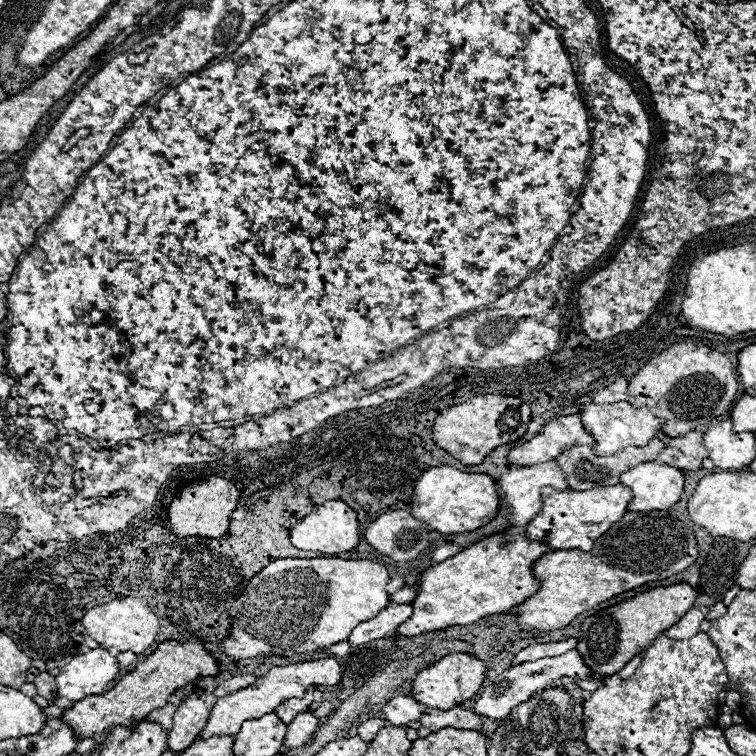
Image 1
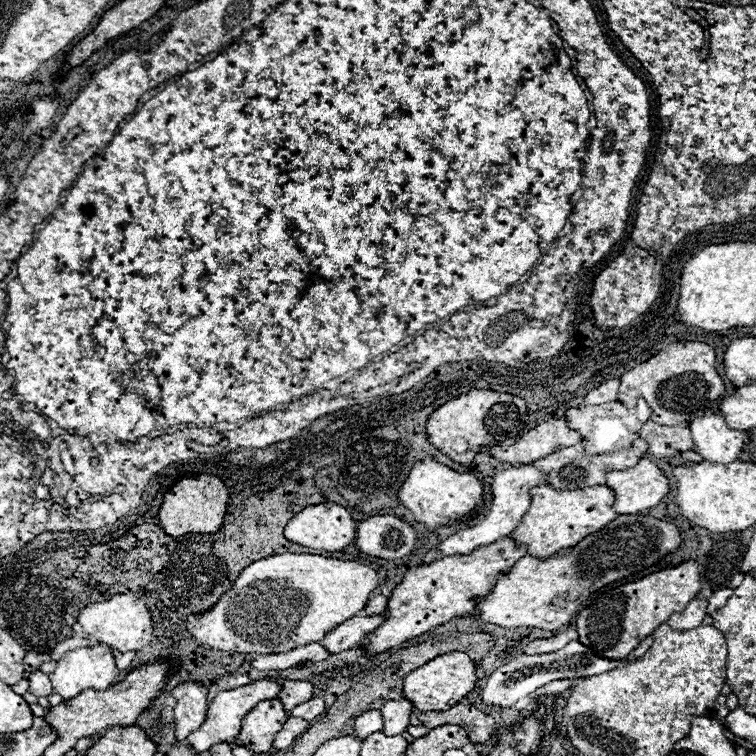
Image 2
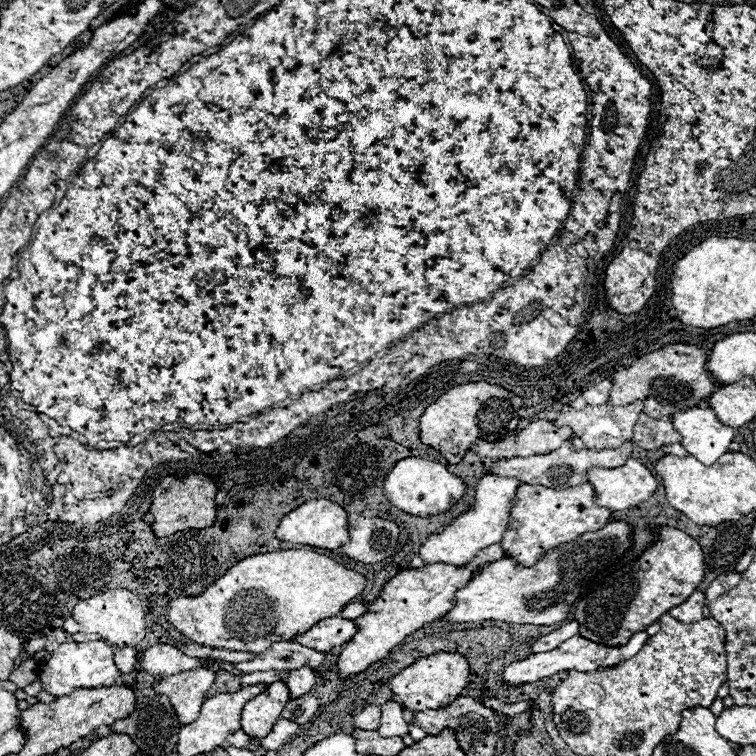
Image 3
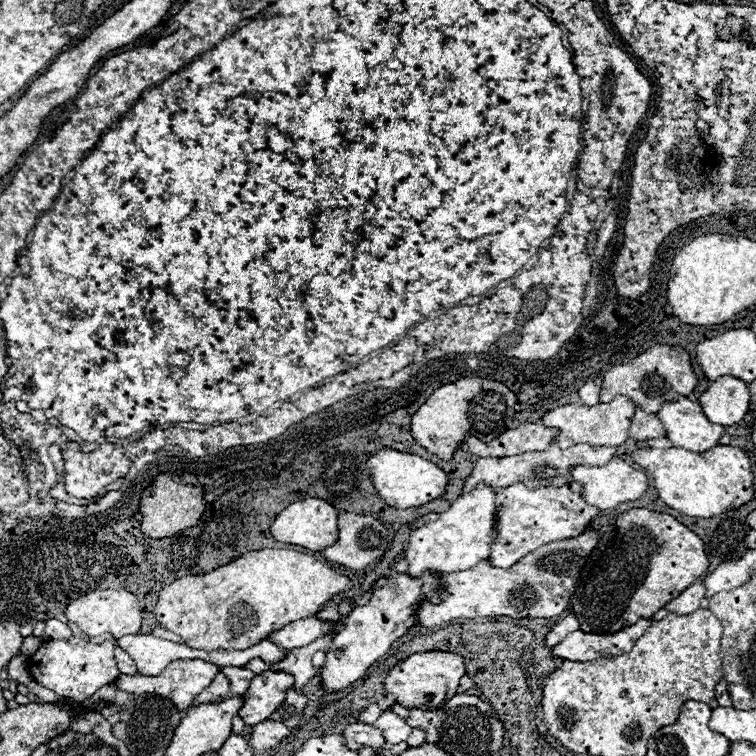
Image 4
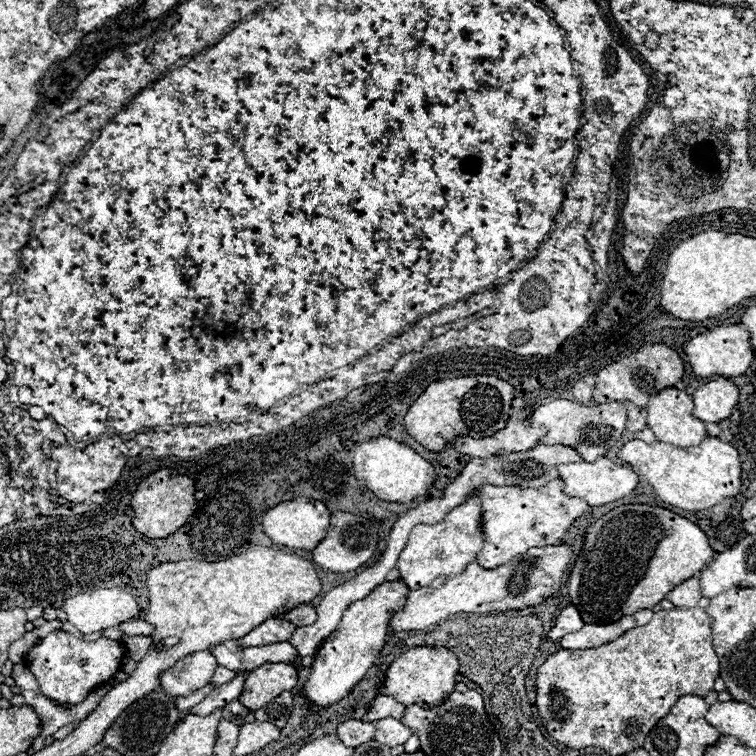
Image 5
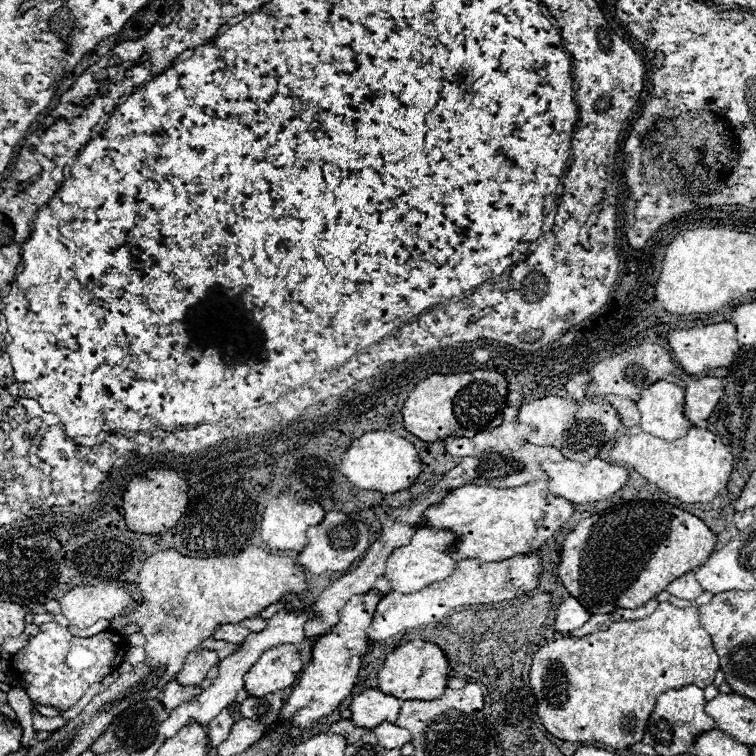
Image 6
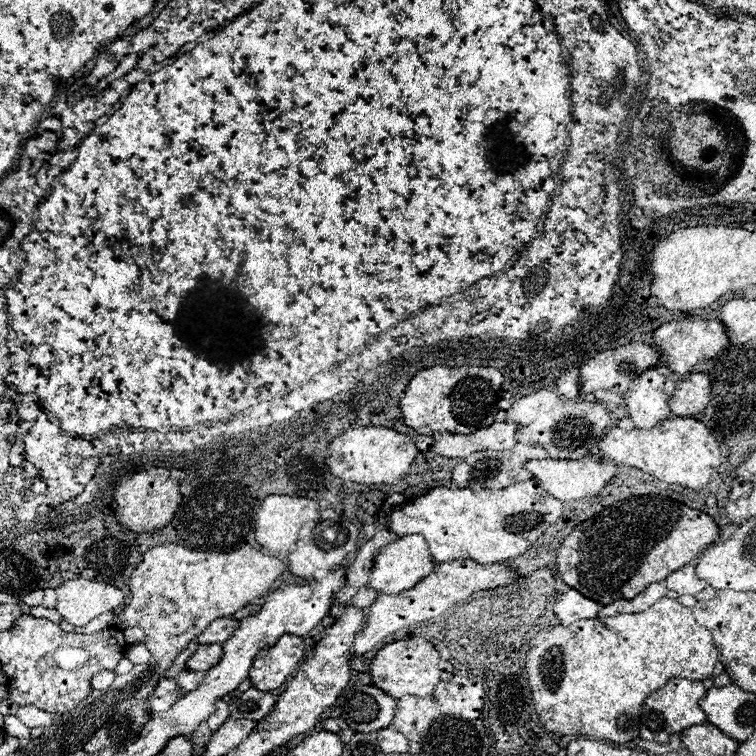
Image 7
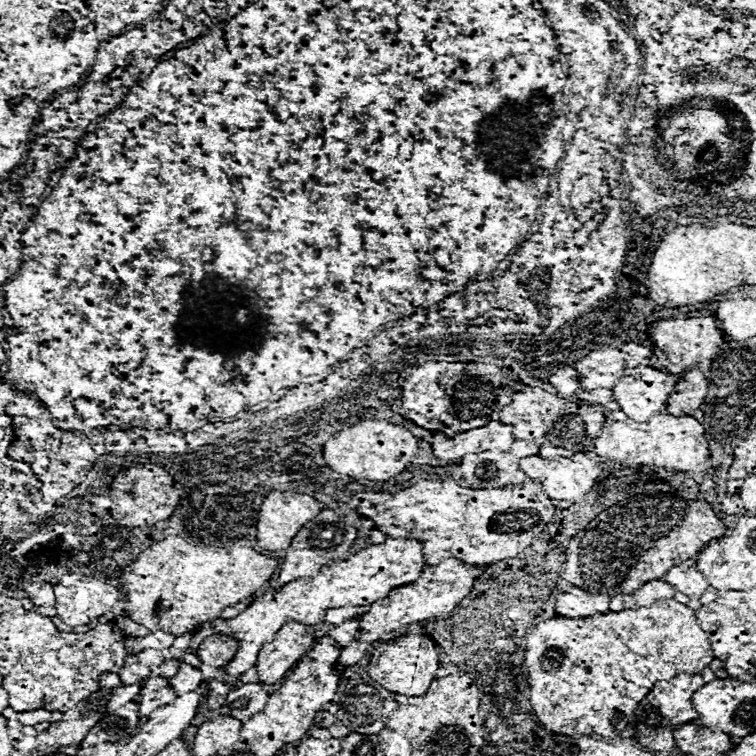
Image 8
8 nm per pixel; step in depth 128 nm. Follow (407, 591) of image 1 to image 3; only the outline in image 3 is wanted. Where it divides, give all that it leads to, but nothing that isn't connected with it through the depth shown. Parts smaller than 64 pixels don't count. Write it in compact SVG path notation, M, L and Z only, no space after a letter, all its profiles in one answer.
M356 600L356 602L350 602L350 606L346 606L346 610L342 610L340 616L348 618L348 620L354 620L354 618L358 618L364 612L366 612L366 606L362 606L362 602Z

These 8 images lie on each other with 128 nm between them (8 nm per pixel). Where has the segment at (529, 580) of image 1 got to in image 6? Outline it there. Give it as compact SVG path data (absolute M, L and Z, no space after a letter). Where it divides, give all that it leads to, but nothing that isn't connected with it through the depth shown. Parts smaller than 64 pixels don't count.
M368 592L362 596L354 596L346 602L340 614L340 622L314 642L312 658L308 666L302 670L298 684L292 688L290 696L286 698L280 716L274 722L274 728L280 722L292 722L298 728L306 728L316 720L320 720L322 716L328 716L332 710L336 710L338 704L352 692L362 664L362 656L368 650L366 628L372 624L372 616L380 600L382 594Z

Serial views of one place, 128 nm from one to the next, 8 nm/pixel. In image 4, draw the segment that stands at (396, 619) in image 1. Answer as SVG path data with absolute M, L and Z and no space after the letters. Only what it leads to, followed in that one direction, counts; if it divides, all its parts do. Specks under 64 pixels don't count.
M304 618L298 622L286 624L282 630L272 632L268 638L270 642L278 642L278 646L306 646L312 640L316 640L320 634L324 634L330 628L332 622L320 622L318 618Z

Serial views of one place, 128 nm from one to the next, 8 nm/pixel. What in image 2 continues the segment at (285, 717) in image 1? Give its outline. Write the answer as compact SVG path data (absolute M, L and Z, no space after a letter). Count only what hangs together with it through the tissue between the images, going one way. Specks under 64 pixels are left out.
M278 680L278 682L282 684L280 700L286 712L290 712L294 706L306 702L312 696L312 684L306 680Z

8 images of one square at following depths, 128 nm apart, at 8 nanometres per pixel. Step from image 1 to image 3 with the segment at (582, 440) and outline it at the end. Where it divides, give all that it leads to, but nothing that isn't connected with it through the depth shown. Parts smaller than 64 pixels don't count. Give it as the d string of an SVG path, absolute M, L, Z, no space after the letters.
M536 420L530 426L526 426L524 430L520 430L514 438L510 436L510 438L498 440L498 442L478 440L478 442L474 442L472 450L482 458L492 458L492 460L516 458L516 456L526 458L532 454L548 454L570 438L572 438L570 426L556 428L548 420Z

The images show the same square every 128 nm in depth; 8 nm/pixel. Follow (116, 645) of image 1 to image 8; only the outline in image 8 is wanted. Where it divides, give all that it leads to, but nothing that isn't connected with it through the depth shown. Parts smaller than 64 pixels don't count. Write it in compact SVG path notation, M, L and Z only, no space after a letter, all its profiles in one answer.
M72 572L54 584L54 596L58 616L66 624L78 626L108 612L108 608L118 602L120 590L92 576Z

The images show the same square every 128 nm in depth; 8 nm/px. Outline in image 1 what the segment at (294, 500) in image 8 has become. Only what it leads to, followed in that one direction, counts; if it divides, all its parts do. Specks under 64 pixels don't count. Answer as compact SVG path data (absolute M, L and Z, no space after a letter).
M328 500L326 504L316 506L314 512L304 516L290 530L290 540L300 550L324 552L324 554L330 554L330 556L336 556L336 554L342 554L342 552L350 552L360 540L356 512L350 506L346 506L342 500Z

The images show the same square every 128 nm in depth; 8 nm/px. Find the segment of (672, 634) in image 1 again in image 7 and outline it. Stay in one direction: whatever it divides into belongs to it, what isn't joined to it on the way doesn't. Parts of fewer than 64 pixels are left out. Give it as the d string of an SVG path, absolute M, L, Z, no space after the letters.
M686 564L680 570L676 570L674 574L670 574L668 578L664 578L662 582L668 590L674 590L676 594L690 594L696 596L698 592L702 592L708 584L704 580L700 580L694 574L694 564Z

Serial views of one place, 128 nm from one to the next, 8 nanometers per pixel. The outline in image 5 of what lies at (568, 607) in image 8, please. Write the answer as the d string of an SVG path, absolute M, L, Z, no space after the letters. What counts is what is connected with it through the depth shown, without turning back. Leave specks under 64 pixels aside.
M570 604L560 612L560 616L558 616L556 624L552 626L552 630L548 632L548 636L550 636L550 640L560 640L562 636L566 636L570 632L582 630L582 626L584 626L584 622L582 622L578 610Z

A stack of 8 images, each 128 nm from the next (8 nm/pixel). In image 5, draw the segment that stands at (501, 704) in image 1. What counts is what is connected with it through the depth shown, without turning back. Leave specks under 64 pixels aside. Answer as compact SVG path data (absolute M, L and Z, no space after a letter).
M640 610L640 612L634 612L626 618L620 618L618 622L612 622L612 624L586 624L582 630L566 634L560 640L560 646L568 648L568 650L584 650L584 648L602 646L610 640L616 640L626 630L650 622L652 614L654 614L652 610Z

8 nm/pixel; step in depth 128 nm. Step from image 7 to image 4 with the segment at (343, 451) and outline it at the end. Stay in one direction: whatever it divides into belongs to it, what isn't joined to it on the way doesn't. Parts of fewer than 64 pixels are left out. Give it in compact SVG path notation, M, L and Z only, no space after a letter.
M382 448L382 450L376 450L374 454L370 454L366 460L366 468L370 470L372 484L378 492L378 496L388 506L394 506L398 510L422 506L434 498L442 498L446 484L448 484L448 476L436 464L432 464L416 454L406 454L406 452L400 452L394 448Z

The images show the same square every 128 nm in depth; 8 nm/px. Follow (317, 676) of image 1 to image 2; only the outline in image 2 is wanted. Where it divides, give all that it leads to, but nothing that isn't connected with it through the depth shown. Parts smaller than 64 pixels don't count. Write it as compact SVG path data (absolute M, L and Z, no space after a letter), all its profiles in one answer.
M256 680L256 682L246 684L242 688L236 688L236 690L222 690L222 692L218 692L218 696L208 704L206 720L202 722L202 726L194 734L190 734L186 738L186 744L192 746L192 750L196 754L200 754L200 752L210 750L214 744L234 740L238 736L238 732L240 732L240 720L246 716L246 712L250 712L260 700L276 698L280 688L282 686L278 682L274 682L274 680Z

